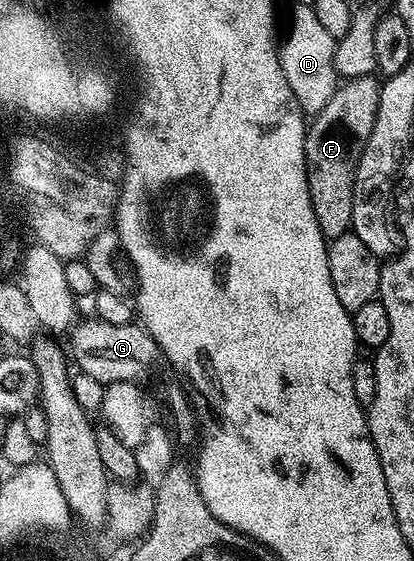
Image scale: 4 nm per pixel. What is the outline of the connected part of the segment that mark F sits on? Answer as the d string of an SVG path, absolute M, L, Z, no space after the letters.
M375 75L358 76L345 81L337 88L330 102L313 117L306 133L305 158L306 180L313 202L313 212L323 236L334 239L349 231L352 206L354 205L355 170L358 168L362 147L375 125L379 109L381 83Z

